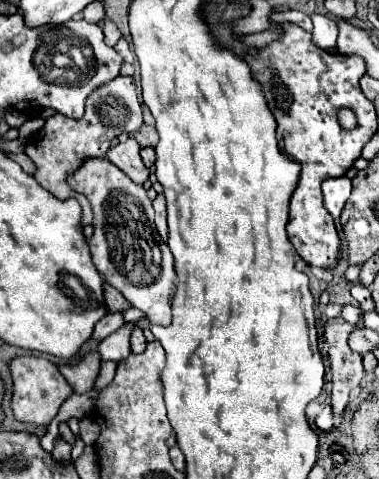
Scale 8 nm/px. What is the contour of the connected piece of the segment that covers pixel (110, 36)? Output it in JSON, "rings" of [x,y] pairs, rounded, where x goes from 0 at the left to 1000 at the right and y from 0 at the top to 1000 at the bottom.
{"rings":[[[282,44],[282,48],[277,48],[272,69],[277,69],[277,90],[282,90],[288,98],[303,98],[303,94],[309,94],[309,86],[319,81],[319,69],[314,69],[314,61],[303,56],[303,48],[298,48],[298,44]]]}

